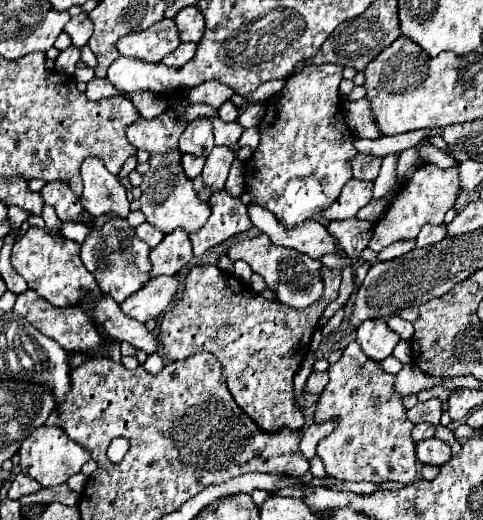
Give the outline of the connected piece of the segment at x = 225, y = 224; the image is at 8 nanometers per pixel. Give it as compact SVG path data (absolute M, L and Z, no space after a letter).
M225 190L213 194L209 206L211 206L211 216L205 222L205 226L189 236L195 256L205 254L207 250L219 246L221 242L241 232L247 232L253 226L247 214L247 206L239 198L229 196Z

